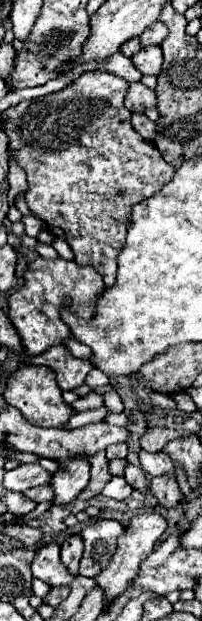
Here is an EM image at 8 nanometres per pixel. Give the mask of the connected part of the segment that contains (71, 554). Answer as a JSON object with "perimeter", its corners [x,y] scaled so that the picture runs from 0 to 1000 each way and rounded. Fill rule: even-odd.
{"perimeter":[[[356,860],[307,873],[307,905],[327,905],[327,911],[347,911],[347,918],[366,921],[386,921],[406,889],[416,889],[416,873],[386,860]]]}

